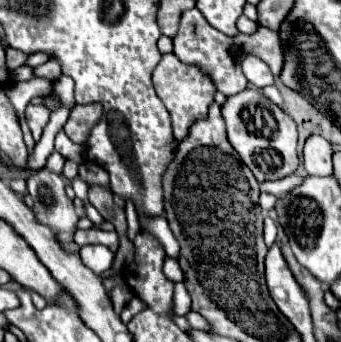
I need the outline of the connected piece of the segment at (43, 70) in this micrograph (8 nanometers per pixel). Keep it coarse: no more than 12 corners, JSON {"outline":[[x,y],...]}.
{"outline":[[56,60],[34,68],[34,76],[44,76],[52,82],[60,78]]}

